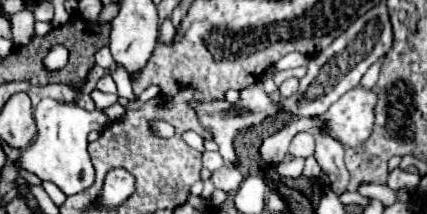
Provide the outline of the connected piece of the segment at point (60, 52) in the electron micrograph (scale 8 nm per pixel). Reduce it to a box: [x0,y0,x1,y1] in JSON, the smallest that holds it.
[44,45,68,69]

